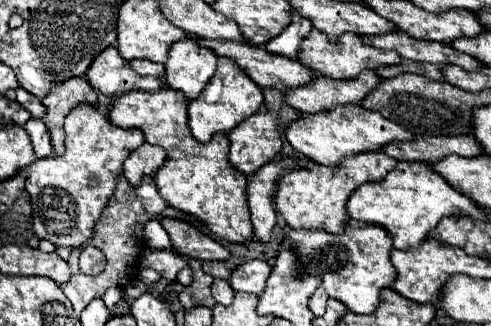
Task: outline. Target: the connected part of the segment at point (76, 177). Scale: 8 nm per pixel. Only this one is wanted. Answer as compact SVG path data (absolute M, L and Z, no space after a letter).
M77 105L65 117L65 155L37 159L27 167L25 189L33 201L33 231L39 239L49 239L61 247L81 247L91 237L95 221L115 189L115 177L123 171L123 161L143 145L141 129L121 129L113 125L97 105Z

